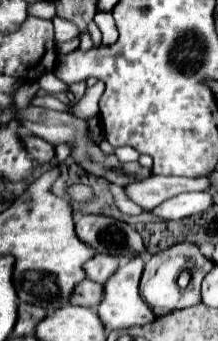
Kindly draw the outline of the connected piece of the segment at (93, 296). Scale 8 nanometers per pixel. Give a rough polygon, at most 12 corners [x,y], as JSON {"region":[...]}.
{"region":[[83,279],[73,289],[71,303],[95,309],[103,285]]}

